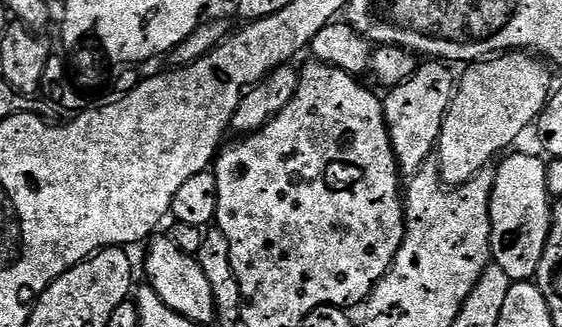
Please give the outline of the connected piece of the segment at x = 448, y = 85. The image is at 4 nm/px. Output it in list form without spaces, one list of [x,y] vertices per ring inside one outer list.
[[[427,62],[424,66],[416,67],[415,73],[405,82],[401,82],[395,88],[386,93],[383,100],[383,113],[387,119],[387,129],[391,145],[395,151],[395,161],[399,164],[400,173],[404,177],[410,178],[418,174],[423,164],[432,159],[437,148],[439,131],[443,125],[443,119],[447,116],[447,111],[451,109],[451,98],[455,94],[457,87],[456,77],[451,77],[450,67],[439,62]]]

